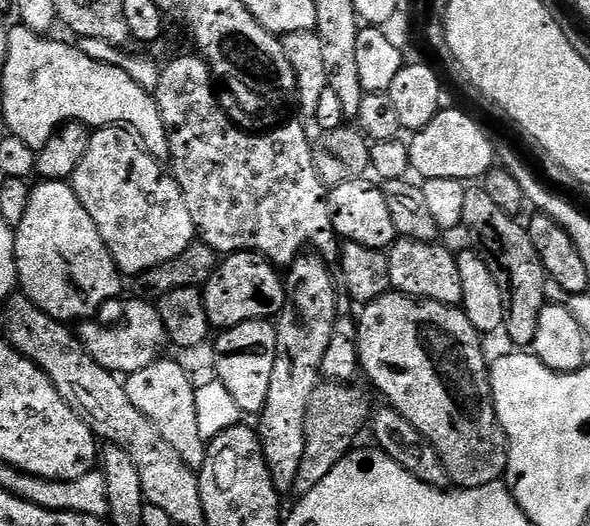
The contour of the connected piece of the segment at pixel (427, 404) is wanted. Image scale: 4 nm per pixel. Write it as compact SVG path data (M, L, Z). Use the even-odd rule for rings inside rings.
M396 292L366 302L360 310L361 318L359 314L355 322L360 373L366 374L374 388L389 401L386 403L411 420L418 432L433 445L448 481L463 490L502 481L509 463L509 441L495 412L493 389L489 383L491 366L487 358L485 362L482 335L478 334L471 320L467 320L465 311L435 300Z

